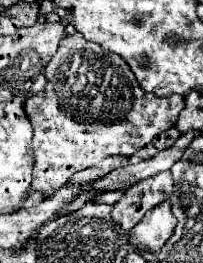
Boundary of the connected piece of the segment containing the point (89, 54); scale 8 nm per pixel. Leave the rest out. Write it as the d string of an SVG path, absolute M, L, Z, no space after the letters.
M78 31L66 35L60 41L56 55L50 59L46 67L48 83L44 91L26 99L24 109L34 129L32 149L34 149L34 169L32 169L32 189L40 191L42 195L52 195L60 187L68 183L68 179L82 169L94 167L108 155L134 155L144 145L148 145L158 133L170 129L178 113L184 109L184 97L156 97L146 93L138 79L132 75L128 63L116 53L102 49L98 43L84 39Z

